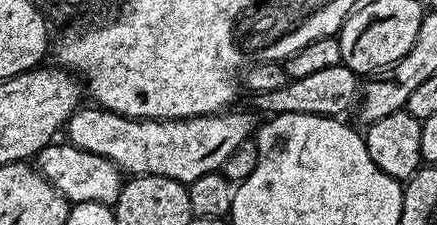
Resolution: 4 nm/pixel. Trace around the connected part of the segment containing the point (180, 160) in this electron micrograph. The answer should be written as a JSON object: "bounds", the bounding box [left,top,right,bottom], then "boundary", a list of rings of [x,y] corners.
{"bounds":[65,106,260,185],"boundary":[[[80,106],[75,109],[65,125],[66,139],[75,147],[105,157],[117,165],[120,172],[131,176],[164,176],[177,182],[190,185],[195,179],[210,172],[218,172],[223,167],[225,158],[237,150],[246,140],[254,137],[260,123],[260,117],[254,111],[231,112],[224,110],[209,116],[188,116],[181,120],[130,120],[118,112],[98,106]]]}

